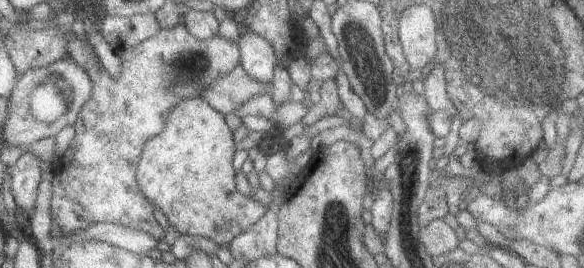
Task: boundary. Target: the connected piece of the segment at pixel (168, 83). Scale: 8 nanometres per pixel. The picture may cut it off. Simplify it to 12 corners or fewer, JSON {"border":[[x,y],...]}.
{"border":[[182,23],[117,50],[70,27],[91,92],[53,166],[62,235],[110,222],[162,240],[134,179],[180,100],[238,67]]}

